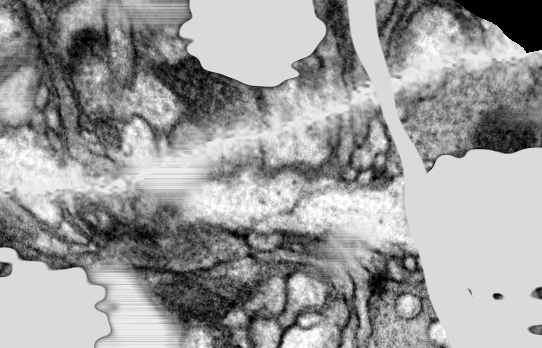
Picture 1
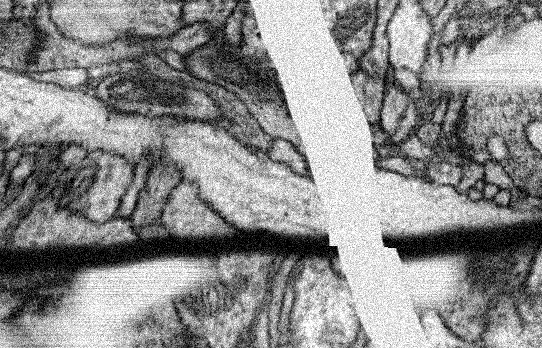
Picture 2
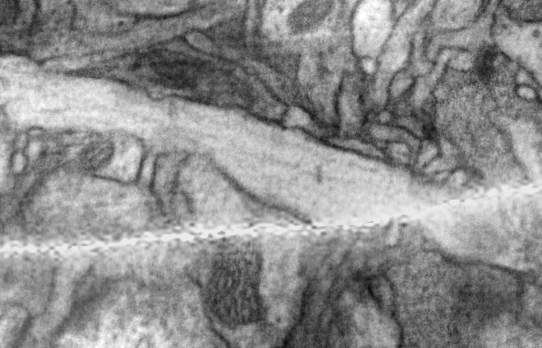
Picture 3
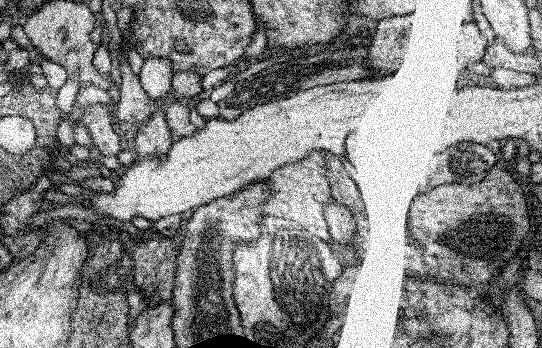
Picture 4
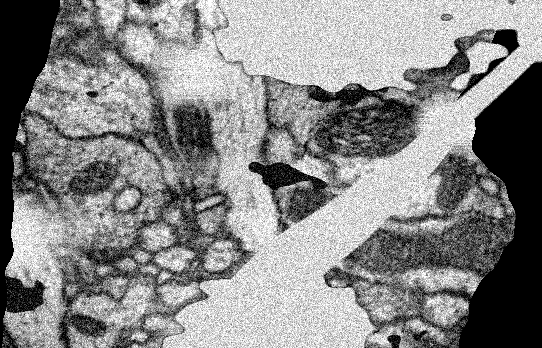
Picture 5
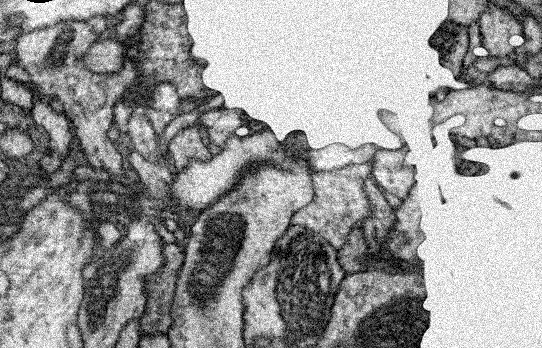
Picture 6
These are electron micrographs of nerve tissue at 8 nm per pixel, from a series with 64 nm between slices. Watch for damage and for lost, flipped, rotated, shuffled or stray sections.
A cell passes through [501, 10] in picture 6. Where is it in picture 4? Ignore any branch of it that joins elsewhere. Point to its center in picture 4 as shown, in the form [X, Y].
[502, 2]

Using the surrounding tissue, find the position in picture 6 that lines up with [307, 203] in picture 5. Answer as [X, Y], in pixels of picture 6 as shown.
[225, 236]

